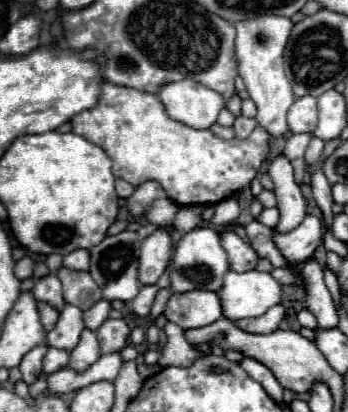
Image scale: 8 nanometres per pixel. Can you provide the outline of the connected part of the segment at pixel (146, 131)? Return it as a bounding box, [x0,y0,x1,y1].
[72,83,270,205]

